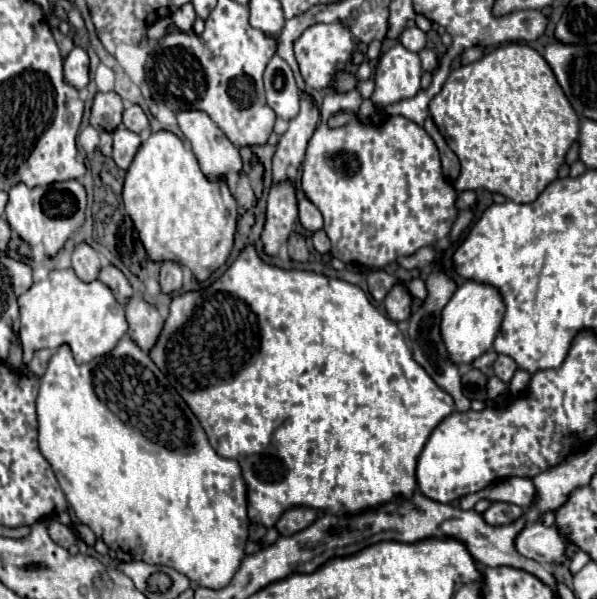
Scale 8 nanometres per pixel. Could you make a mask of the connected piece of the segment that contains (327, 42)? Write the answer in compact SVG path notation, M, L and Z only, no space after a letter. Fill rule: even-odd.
M336 20L332 24L314 24L314 26L306 28L304 34L294 42L294 54L300 64L302 78L304 78L306 86L312 90L330 88L334 76L344 72L344 68L352 56L352 50L354 50L352 34L350 34L348 26L340 20Z

